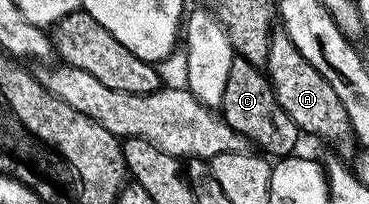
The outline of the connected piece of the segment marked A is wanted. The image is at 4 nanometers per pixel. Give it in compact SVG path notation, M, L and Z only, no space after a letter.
M282 31L272 32L271 42L269 43L269 55L265 72L275 88L277 103L285 107L285 115L293 119L293 123L304 134L312 133L315 137L320 137L323 141L328 141L339 153L350 154L353 146L353 134L349 123L349 111L345 111L345 103L337 99L337 91L325 83L321 71L293 47L293 39Z

